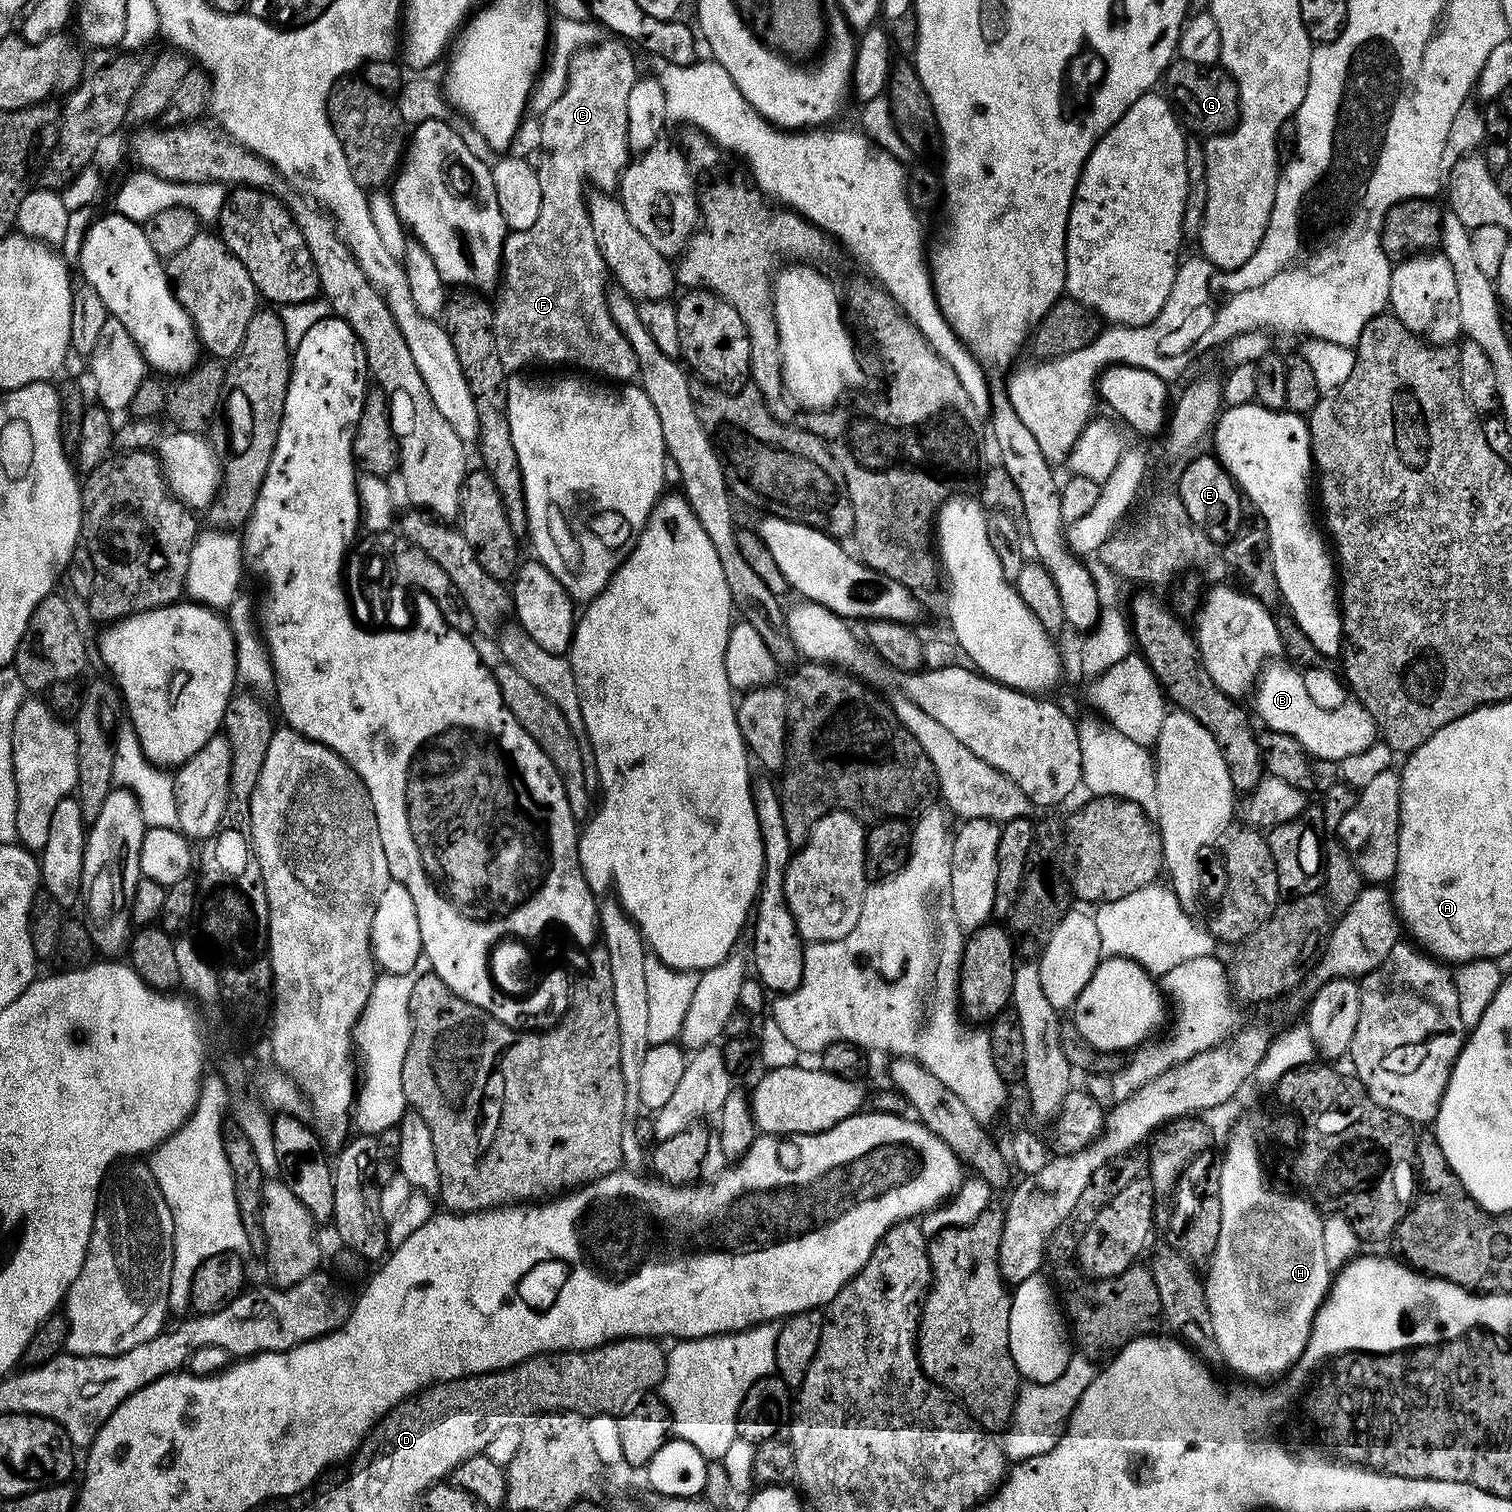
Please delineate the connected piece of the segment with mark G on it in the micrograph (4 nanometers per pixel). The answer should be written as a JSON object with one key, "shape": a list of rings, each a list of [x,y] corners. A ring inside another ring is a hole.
{"shape":[[[1173,59],[1162,77],[1162,88],[1167,99],[1174,105],[1179,119],[1189,129],[1192,127],[1194,131],[1201,132],[1201,134],[1196,133],[1201,137],[1207,138],[1231,132],[1240,123],[1238,86],[1223,67]]]}

